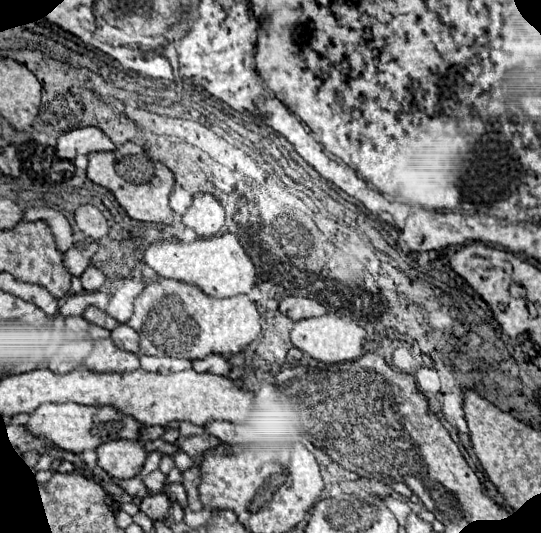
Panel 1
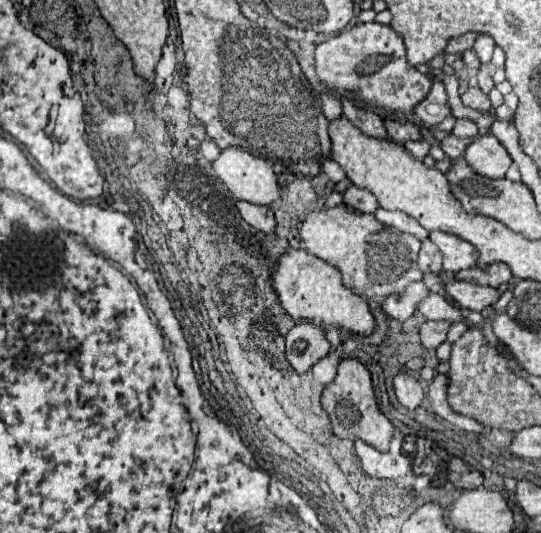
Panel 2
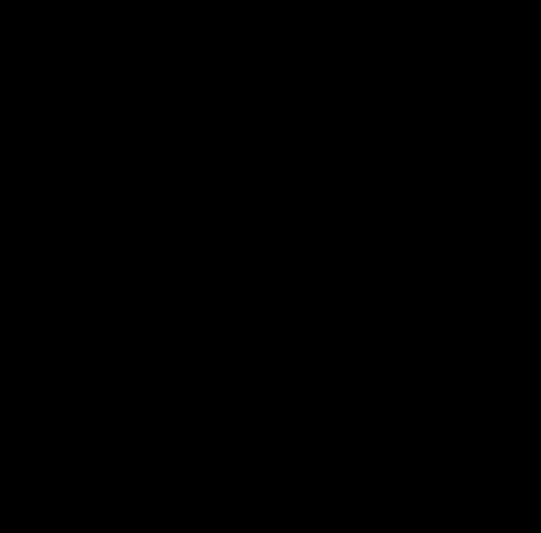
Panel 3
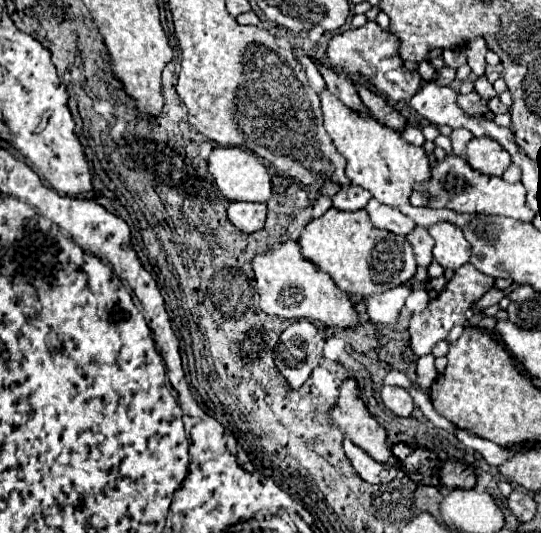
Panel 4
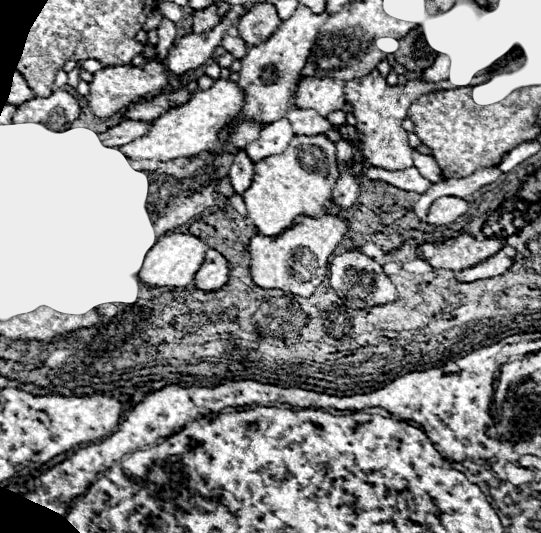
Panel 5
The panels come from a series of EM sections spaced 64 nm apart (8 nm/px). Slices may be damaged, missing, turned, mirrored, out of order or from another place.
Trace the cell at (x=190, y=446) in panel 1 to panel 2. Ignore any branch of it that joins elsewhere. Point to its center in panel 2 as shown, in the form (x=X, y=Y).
(x=401, y=132)

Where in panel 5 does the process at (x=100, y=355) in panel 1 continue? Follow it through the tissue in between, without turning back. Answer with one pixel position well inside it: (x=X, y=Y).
(x=327, y=95)

